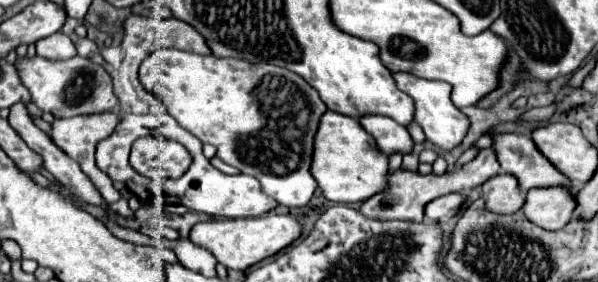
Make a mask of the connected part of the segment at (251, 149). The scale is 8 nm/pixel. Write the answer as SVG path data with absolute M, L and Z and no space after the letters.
M160 48L160 50L156 50L154 54L150 54L144 62L142 62L142 66L140 66L140 84L148 90L148 92L152 92L164 106L166 106L166 110L170 112L170 116L172 118L176 118L178 120L178 124L180 126L184 126L188 132L192 132L198 140L202 140L204 144L212 144L212 146L216 146L216 156L222 160L222 162L226 162L226 164L230 164L230 166L234 166L234 168L238 168L242 174L250 174L250 176L254 176L256 180L260 180L260 186L262 186L262 190L268 194L268 196L272 196L278 204L282 204L282 206L288 206L288 208L302 208L302 206L306 206L308 202L310 202L310 180L316 184L316 180L312 178L312 174L310 174L310 160L312 160L312 146L314 146L314 134L316 134L316 128L318 128L318 120L320 120L320 116L326 112L326 104L320 100L320 96L318 96L318 92L306 82L306 80L302 80L300 76L296 76L294 72L288 72L286 68L278 68L278 66L272 66L272 64L264 64L264 62L260 62L260 64L250 64L250 62L246 62L246 60L236 60L236 58L218 58L218 56L200 56L200 54L192 54L192 52L182 52L182 50L176 50L176 48Z

